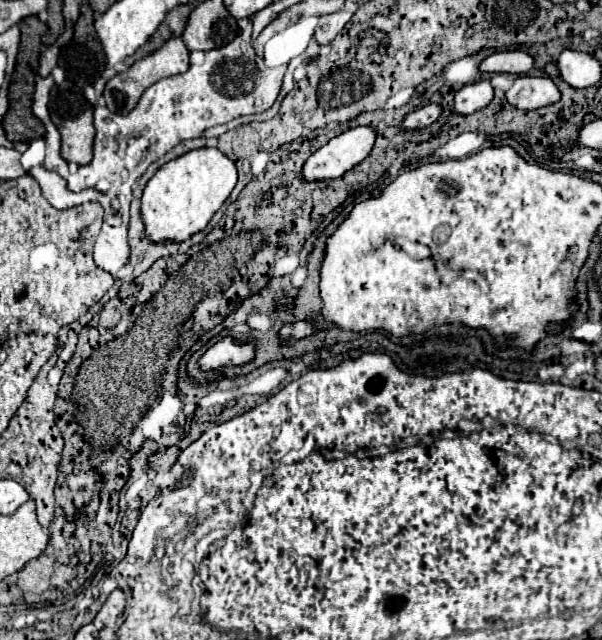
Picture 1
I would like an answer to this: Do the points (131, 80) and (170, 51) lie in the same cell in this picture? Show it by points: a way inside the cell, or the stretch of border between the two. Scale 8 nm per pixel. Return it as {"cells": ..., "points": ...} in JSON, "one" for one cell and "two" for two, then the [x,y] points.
{"cells":"one","points":[[152,72]]}

